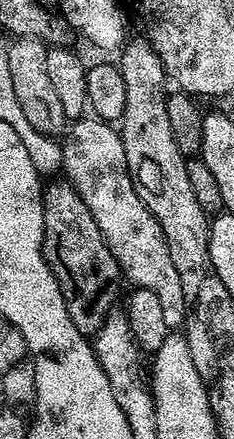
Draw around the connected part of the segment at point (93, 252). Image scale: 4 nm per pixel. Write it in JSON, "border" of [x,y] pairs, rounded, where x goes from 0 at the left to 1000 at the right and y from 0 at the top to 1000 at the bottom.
{"border":[[[205,410],[184,424],[184,588],[226,636],[244,636],[295,727],[312,727],[329,754],[397,763],[496,692],[517,642],[509,595],[466,572],[432,517],[415,517],[380,472],[363,472],[363,453],[329,444],[299,412],[244,410]]]}

